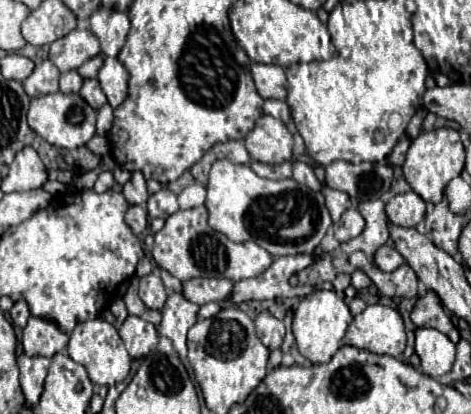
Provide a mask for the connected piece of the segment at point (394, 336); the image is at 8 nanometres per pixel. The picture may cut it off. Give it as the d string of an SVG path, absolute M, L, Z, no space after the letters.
M383 304L367 306L361 314L353 318L343 342L367 352L399 358L407 342L401 314Z

